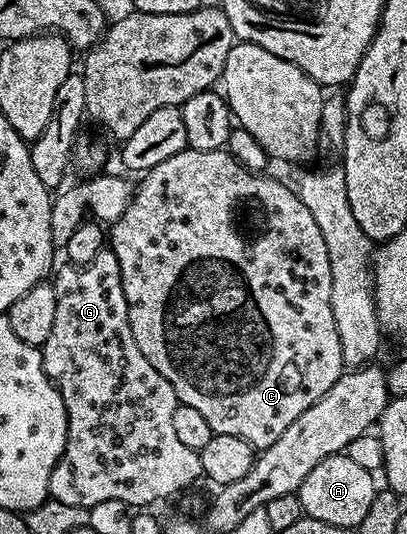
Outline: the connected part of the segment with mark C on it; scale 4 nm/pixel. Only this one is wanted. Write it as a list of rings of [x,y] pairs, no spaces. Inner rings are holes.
[[[186,147],[171,155],[171,159],[163,159],[163,163],[155,163],[155,167],[144,170],[142,177],[145,178],[136,182],[127,211],[123,211],[118,221],[112,222],[107,233],[108,248],[112,249],[115,259],[119,259],[131,335],[147,363],[171,383],[180,404],[195,407],[195,411],[203,414],[214,433],[239,435],[239,439],[247,439],[257,451],[271,447],[271,443],[275,443],[275,439],[279,439],[279,435],[283,435],[283,431],[287,431],[307,407],[327,395],[346,368],[335,325],[335,311],[331,309],[331,258],[327,255],[327,242],[319,232],[319,223],[315,223],[311,211],[303,207],[301,198],[290,186],[288,189],[273,177],[261,176],[265,175],[243,168],[225,149],[199,151]]]

